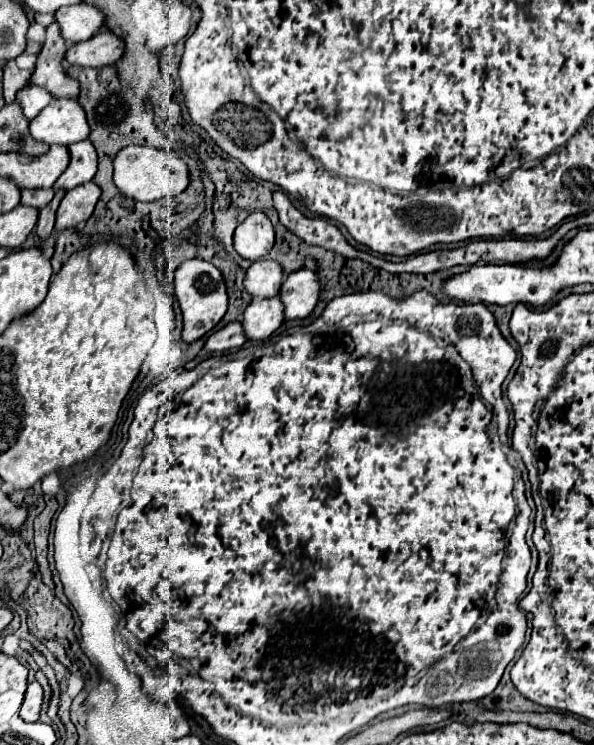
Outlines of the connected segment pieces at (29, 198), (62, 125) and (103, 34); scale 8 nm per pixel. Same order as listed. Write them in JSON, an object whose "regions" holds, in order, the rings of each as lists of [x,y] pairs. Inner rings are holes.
{"regions":[[[[35,188],[35,190],[21,190],[21,204],[23,206],[35,206],[43,208],[47,202],[51,202],[53,190],[51,188]]],[[[57,98],[31,120],[31,136],[47,144],[69,146],[89,136],[89,124],[77,98]]],[[[101,30],[87,42],[73,44],[67,50],[67,62],[91,68],[103,68],[117,64],[125,54],[125,42],[109,30]]]]}

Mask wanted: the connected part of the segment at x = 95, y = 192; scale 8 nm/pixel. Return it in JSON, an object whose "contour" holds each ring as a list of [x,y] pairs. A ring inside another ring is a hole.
{"contour":[[[85,182],[73,190],[67,190],[57,210],[55,230],[59,232],[65,228],[73,228],[79,222],[85,222],[93,214],[99,196],[101,196],[101,188],[95,182]]]}

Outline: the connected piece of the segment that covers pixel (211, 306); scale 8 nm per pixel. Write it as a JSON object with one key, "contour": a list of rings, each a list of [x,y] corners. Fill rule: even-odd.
{"contour":[[[193,258],[183,262],[177,272],[175,272],[175,296],[179,300],[181,312],[183,312],[183,340],[187,344],[199,340],[207,332],[211,332],[221,318],[227,312],[227,286],[221,276],[221,272],[211,264],[201,258]]]}

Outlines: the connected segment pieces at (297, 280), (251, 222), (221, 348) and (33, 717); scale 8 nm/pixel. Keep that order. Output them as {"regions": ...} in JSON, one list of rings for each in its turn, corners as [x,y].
{"regions":[[[[301,268],[283,282],[279,298],[285,304],[285,318],[307,318],[319,302],[319,276],[309,268]]],[[[253,212],[243,224],[237,226],[233,244],[235,250],[251,262],[265,258],[275,244],[275,230],[271,220],[263,212]]],[[[229,322],[227,326],[223,326],[221,330],[213,332],[207,338],[205,348],[207,348],[207,352],[213,354],[213,352],[225,352],[225,350],[241,348],[245,342],[247,342],[247,336],[243,332],[241,322]]],[[[31,682],[27,686],[25,692],[25,700],[21,704],[21,718],[27,722],[37,722],[39,720],[39,710],[41,710],[41,702],[43,702],[43,688],[39,686],[39,682]]]]}

